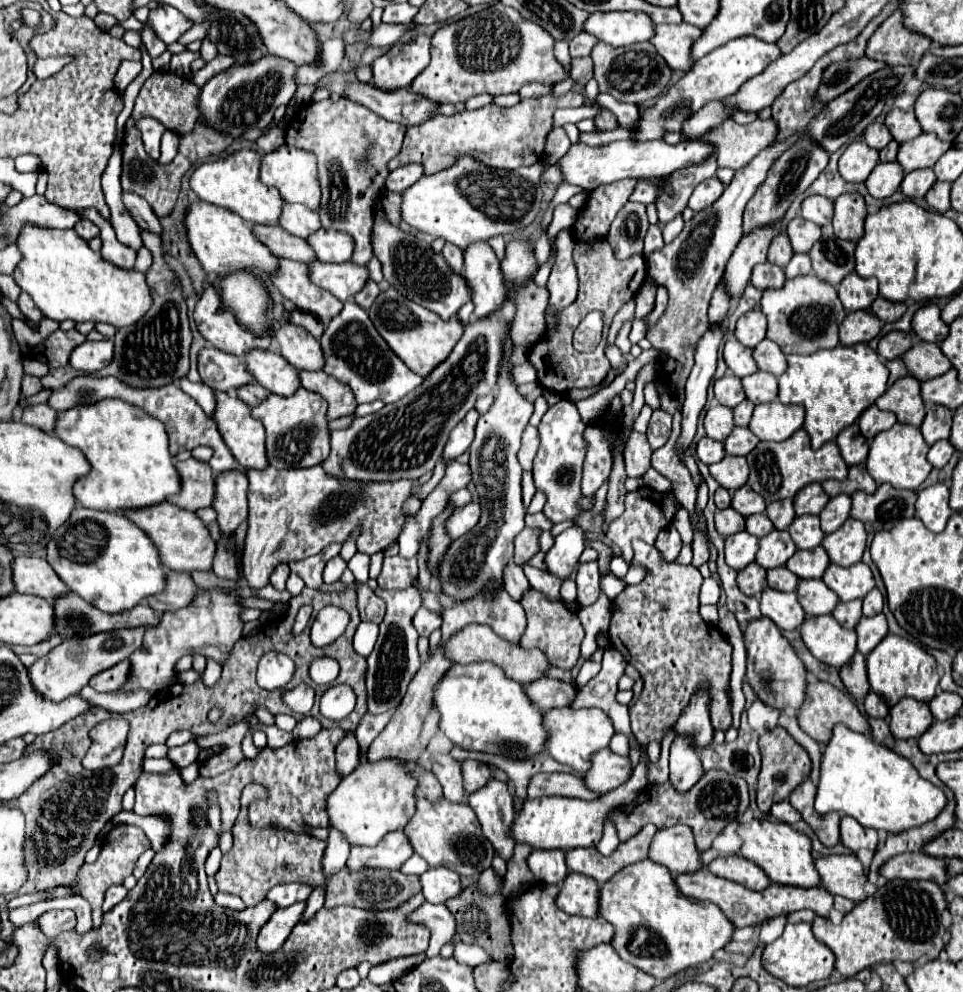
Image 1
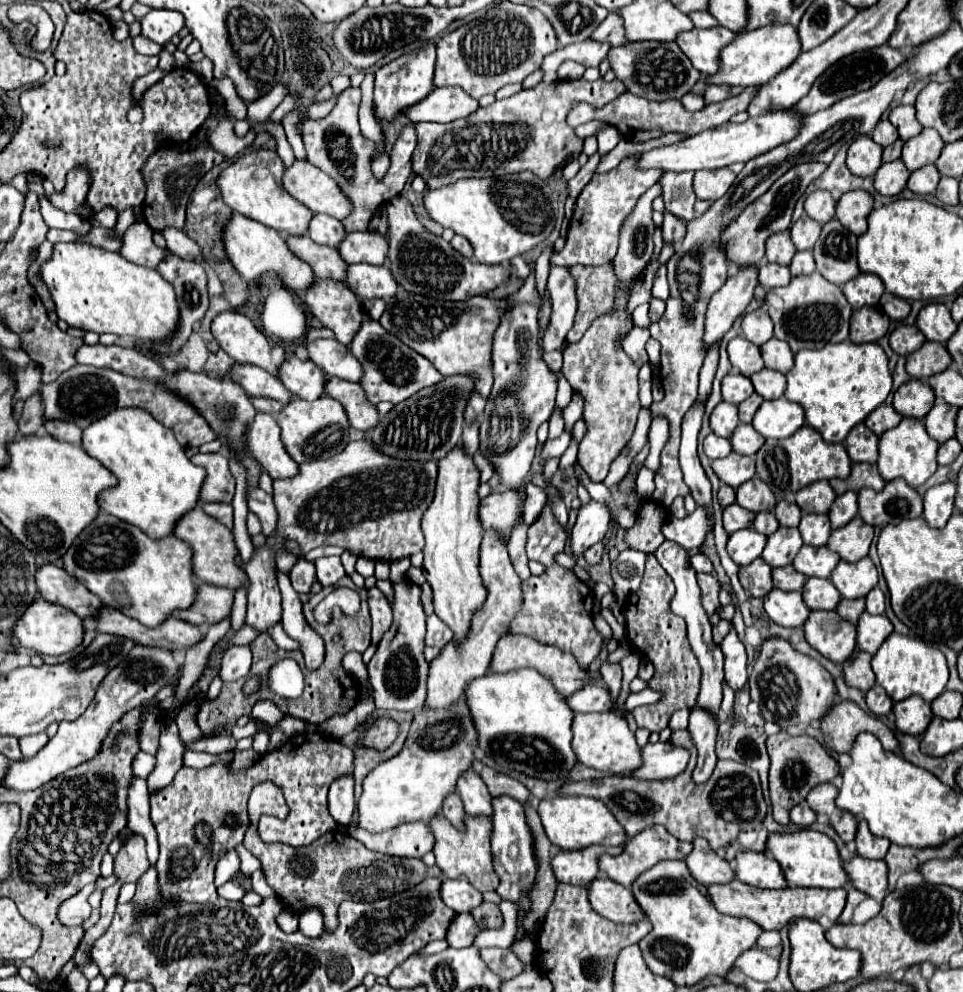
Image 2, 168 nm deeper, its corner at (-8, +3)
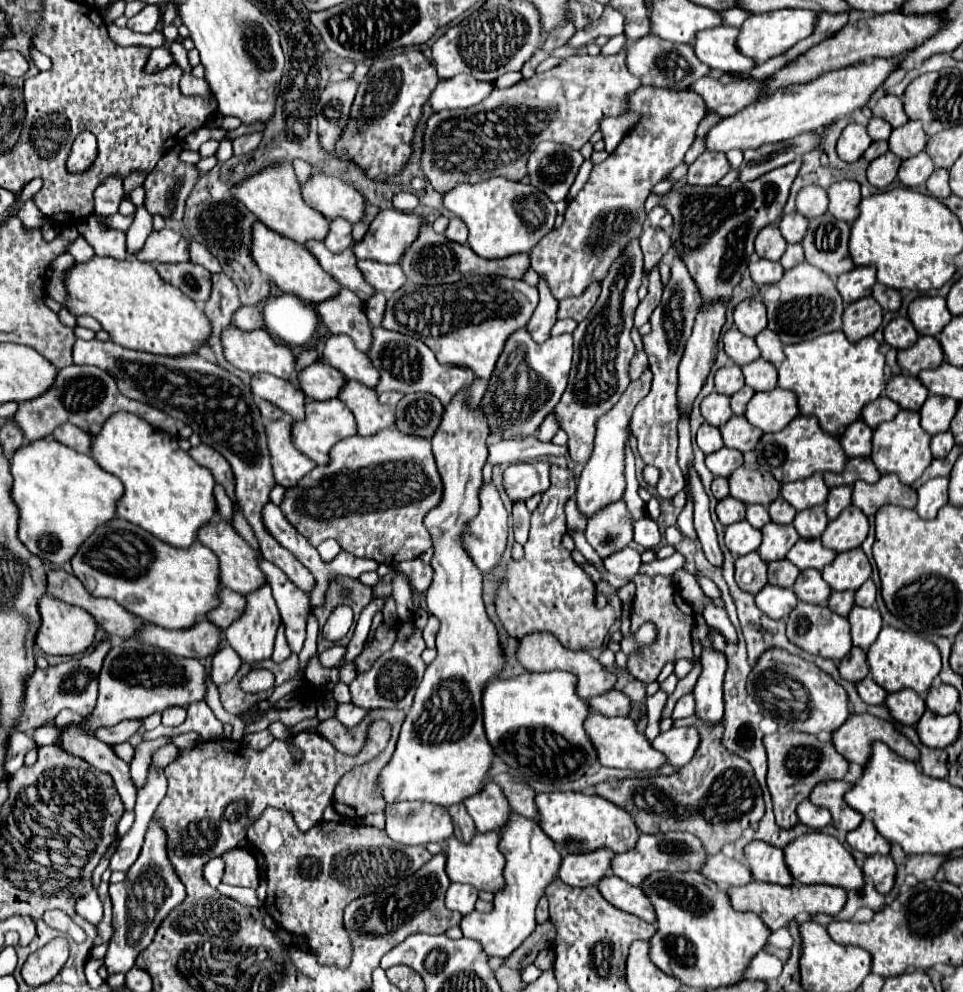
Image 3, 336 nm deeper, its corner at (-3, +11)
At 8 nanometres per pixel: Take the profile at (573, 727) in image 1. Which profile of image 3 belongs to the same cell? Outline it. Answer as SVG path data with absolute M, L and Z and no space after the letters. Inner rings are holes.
M590 714L586 720L586 732L590 734L590 740L594 742L598 750L598 760L602 766L608 768L628 768L634 772L644 772L644 770L658 770L660 766L666 764L666 756L648 742L644 732L638 730L636 720L632 718L602 718L600 714Z

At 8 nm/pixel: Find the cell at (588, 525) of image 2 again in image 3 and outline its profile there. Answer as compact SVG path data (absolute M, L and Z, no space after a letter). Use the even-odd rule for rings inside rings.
M644 370L644 374L638 380L630 382L630 386L622 394L620 402L616 402L614 408L598 420L592 456L586 462L586 466L578 478L576 502L578 502L578 508L582 514L590 516L590 514L594 514L594 510L598 510L598 506L606 506L606 502L614 502L614 498L620 498L624 494L624 490L626 490L624 458L626 458L626 442L628 442L628 424L630 424L636 404L650 392L650 384L652 384L652 374L650 374L650 370Z

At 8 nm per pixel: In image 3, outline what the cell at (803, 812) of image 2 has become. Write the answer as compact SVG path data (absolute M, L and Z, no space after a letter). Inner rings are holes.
M808 800L798 806L798 816L800 816L802 824L806 824L808 828L814 828L814 830L822 830L824 826L828 826L832 822L832 814L828 808L812 806Z

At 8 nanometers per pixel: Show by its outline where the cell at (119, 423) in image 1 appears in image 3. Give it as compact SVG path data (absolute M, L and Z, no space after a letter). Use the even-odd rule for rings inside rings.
M114 414L114 418L110 418L110 422L102 426L98 438L92 440L92 458L100 464L102 470L112 472L124 484L124 496L118 500L116 506L118 518L144 528L170 546L190 548L196 542L198 530L216 516L218 508L212 494L212 472L204 466L198 466L190 458L190 454L178 446L176 438L170 438L170 434L162 434L162 430L154 430L154 426L150 426L148 422L134 418L134 414Z

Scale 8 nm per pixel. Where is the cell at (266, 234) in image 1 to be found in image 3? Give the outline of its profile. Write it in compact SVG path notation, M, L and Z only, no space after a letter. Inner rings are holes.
M306 242L306 248L316 256L316 260L334 280L338 280L344 288L358 294L364 302L376 294L376 290L362 278L362 272L358 272L352 248L344 250L342 254L330 252L322 242Z

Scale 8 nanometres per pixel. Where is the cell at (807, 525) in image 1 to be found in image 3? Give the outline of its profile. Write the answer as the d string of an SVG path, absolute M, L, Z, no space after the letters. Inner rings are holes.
M814 506L814 508L806 508L798 512L792 524L796 532L800 534L800 538L820 538L828 524L824 506Z

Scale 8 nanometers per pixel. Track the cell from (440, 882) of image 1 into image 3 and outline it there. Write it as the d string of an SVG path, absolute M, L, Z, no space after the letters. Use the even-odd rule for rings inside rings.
M452 884L446 892L446 908L456 910L460 914L474 912L474 904L478 900L478 890L466 884Z

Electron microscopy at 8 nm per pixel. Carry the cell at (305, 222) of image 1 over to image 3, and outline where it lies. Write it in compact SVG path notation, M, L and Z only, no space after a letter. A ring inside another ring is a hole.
M336 218L332 220L330 224L330 234L326 236L326 248L330 248L334 254L340 254L344 252L346 248L352 246L352 224L342 220L342 218Z

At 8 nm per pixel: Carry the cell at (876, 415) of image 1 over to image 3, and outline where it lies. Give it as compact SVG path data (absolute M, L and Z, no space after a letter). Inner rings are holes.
M880 396L878 400L874 400L874 402L870 402L870 404L864 406L864 410L862 410L862 420L864 420L870 428L876 428L878 424L892 420L898 412L900 412L900 406L898 406L898 404L894 404L894 402L892 402L890 398L886 398L886 396Z

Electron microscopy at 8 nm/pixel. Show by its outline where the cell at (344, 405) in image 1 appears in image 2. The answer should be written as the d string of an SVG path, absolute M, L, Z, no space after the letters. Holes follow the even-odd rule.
M327 378L325 394L343 404L349 424L361 432L371 430L371 426L375 426L375 422L379 420L377 410L371 402L367 402L363 388L357 382L349 382L343 378Z

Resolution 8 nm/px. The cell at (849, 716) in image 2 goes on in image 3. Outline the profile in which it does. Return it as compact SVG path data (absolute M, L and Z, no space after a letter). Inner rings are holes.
M852 714L846 720L846 726L832 734L832 742L848 762L856 762L862 768L870 760L874 742L884 742L906 760L916 762L920 758L918 748L906 736L896 732L892 722L870 714Z

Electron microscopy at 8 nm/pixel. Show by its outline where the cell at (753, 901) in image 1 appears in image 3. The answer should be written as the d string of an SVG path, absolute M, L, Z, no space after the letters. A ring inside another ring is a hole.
M750 882L746 886L734 886L728 888L730 900L734 910L738 912L754 912L762 918L762 922L770 928L770 930L778 930L788 926L798 914L806 912L806 914L830 914L836 916L844 904L846 904L846 890L838 888L838 886L822 886L822 884L814 884L814 886L780 886L780 884L766 884L766 882Z

